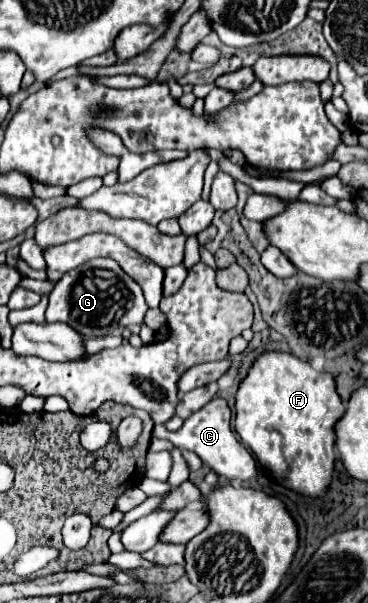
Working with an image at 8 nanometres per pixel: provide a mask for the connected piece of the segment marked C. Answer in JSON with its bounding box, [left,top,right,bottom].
[153,398,259,482]

